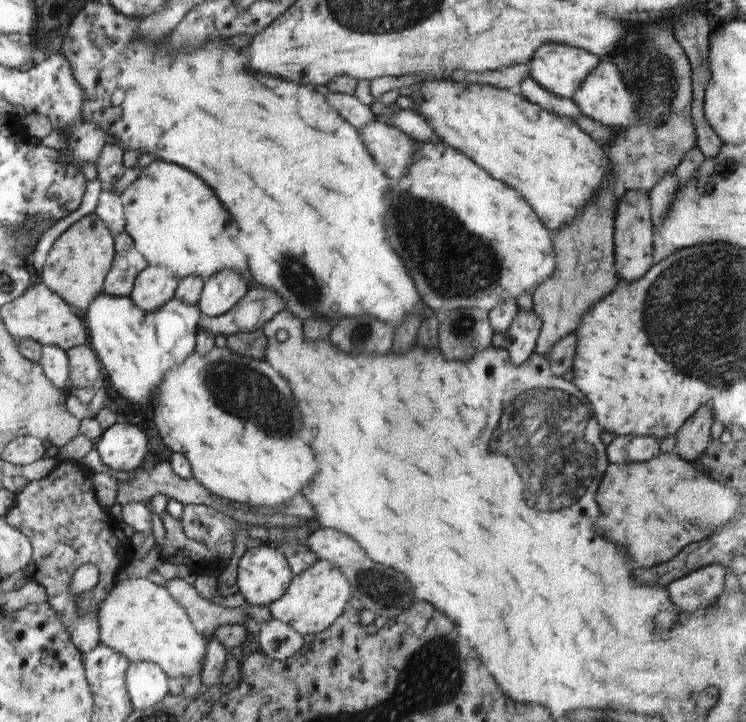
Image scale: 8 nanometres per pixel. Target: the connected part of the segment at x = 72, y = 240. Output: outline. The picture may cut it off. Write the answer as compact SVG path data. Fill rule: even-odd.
M94 212L69 226L53 242L48 251L46 262L41 270L44 284L82 318L92 300L103 292L103 284L115 255L113 237Z

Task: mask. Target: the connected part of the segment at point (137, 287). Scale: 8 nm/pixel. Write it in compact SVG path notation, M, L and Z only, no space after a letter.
M146 265L136 276L130 297L138 308L152 312L175 296L178 283L169 268Z

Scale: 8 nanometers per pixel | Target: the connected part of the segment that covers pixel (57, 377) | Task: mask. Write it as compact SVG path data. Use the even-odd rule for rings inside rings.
M44 345L41 348L39 363L43 364L44 372L51 380L52 386L62 392L68 392L69 382L69 362L65 350L55 346Z

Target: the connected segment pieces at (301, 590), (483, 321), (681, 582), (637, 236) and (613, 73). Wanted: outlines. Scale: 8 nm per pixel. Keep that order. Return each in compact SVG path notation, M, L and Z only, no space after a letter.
M318 559L308 570L292 577L285 593L270 606L274 619L296 629L298 634L318 634L326 630L347 608L352 597L348 579L327 560Z
M462 307L450 312L438 328L440 350L446 360L467 361L475 352L491 345L493 330L489 313Z
M713 563L673 580L668 586L670 600L676 608L691 614L698 608L708 608L722 596L727 572L721 564Z
M627 190L619 199L614 216L615 269L620 281L640 278L653 262L653 227L651 206L646 191Z
M610 58L599 62L594 71L590 72L583 84L572 95L571 98L580 109L582 115L601 122L605 127L612 129L623 129L636 120L634 103L631 101L631 95L623 83L621 74L616 70Z

